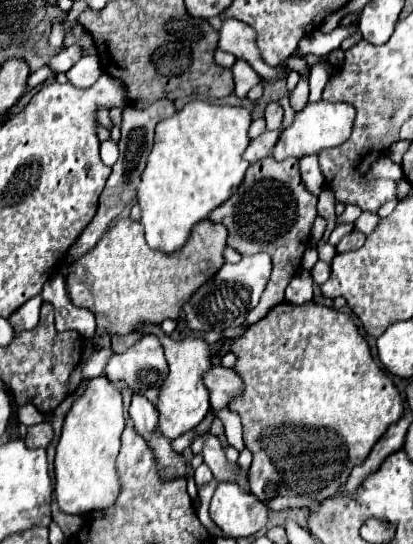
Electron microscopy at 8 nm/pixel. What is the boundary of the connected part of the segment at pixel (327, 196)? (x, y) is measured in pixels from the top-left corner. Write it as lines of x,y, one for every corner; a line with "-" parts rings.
325,188
321,194
319,194
319,204
317,204
317,212
319,212
319,216
323,216
323,218
327,218
327,230
325,230
323,237
321,239
322,242
328,242
330,233
335,228
335,194
333,194
333,190
331,188

